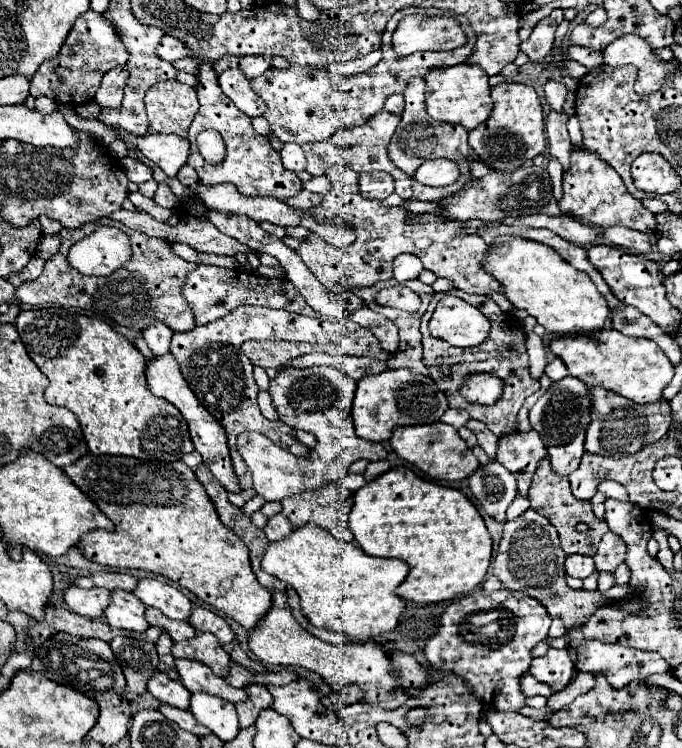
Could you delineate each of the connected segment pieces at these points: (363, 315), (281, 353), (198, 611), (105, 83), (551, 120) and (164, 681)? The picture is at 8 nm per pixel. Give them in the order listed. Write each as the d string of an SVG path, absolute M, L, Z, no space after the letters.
M365 302L359 304L359 310L353 310L353 318L357 322L363 322L365 328L369 328L377 340L381 342L381 348L387 352L397 352L399 346L399 336L397 336L397 326L385 318L383 314L377 314L365 306Z
M243 342L243 354L261 368L281 368L287 360L307 354L309 344L295 342Z
M193 606L193 612L189 616L189 624L197 630L197 632L213 632L221 644L227 644L235 638L231 626L225 622L225 618L221 618L219 614L203 608L203 606Z
M117 66L117 68L109 70L101 80L101 86L95 94L95 102L99 106L119 108L121 100L123 100L123 88L125 88L127 76L129 76L127 66Z
M549 110L545 116L547 126L547 140L549 140L549 154L557 158L563 164L563 170L569 168L569 152L571 152L571 140L567 132L567 114L561 110Z
M157 672L151 676L149 692L163 704L183 708L183 710L189 708L191 692L179 680L171 680L165 672Z

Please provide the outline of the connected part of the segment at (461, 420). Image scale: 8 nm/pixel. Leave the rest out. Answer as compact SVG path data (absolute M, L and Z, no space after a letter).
M449 408L441 420L447 424L453 424L455 428L461 428L461 426L465 426L465 420L469 420L469 414L461 408Z

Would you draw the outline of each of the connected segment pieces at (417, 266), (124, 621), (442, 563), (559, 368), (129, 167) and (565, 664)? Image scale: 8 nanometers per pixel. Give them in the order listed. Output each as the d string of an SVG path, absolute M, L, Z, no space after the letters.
M401 254L397 256L397 260L393 262L393 278L397 282L405 282L405 280L413 280L419 278L423 270L421 260L417 260L417 256L413 254Z
M125 590L111 592L111 602L105 608L103 616L113 628L143 632L149 626L145 620L145 606Z
M409 468L389 470L359 488L353 496L349 526L357 544L369 556L401 558L409 564L409 576L405 578L403 586L397 588L397 596L403 600L433 604L465 596L483 582L491 562L491 536L473 502L463 492L423 480Z
M555 358L553 362L549 362L549 364L545 366L545 374L547 374L553 382L555 382L555 380L561 380L561 378L567 376L567 366L563 364L561 358Z
M123 158L123 160L121 160L121 166L123 166L127 178L129 178L131 182L135 182L135 184L143 184L143 182L147 182L147 180L153 178L153 172L151 172L149 166L145 166L145 164L141 164L141 162L135 162L135 160L131 160L131 158Z
M549 648L545 656L533 658L529 672L539 680L549 684L555 692L563 690L569 684L569 678L573 674L573 662L567 654L567 650L555 650Z

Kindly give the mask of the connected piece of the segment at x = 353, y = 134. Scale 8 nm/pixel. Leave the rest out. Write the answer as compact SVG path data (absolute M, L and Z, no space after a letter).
M381 110L377 112L371 120L367 120L363 126L355 126L355 128L345 128L345 130L337 130L335 136L331 136L329 140L325 142L309 142L309 144L303 144L303 152L305 152L305 158L307 158L307 172L311 176L323 176L325 170L331 166L331 164L341 164L341 166L349 166L353 168L357 174L365 174L365 172L375 172L375 170L385 170L389 172L395 182L401 182L397 184L397 194L401 198L411 198L413 192L411 192L411 186L413 186L413 180L409 180L409 176L405 176L405 172L401 172L391 160L389 160L389 152L387 152L387 146L389 146L389 140L395 132L395 128L399 126L399 116L387 112L387 110Z

